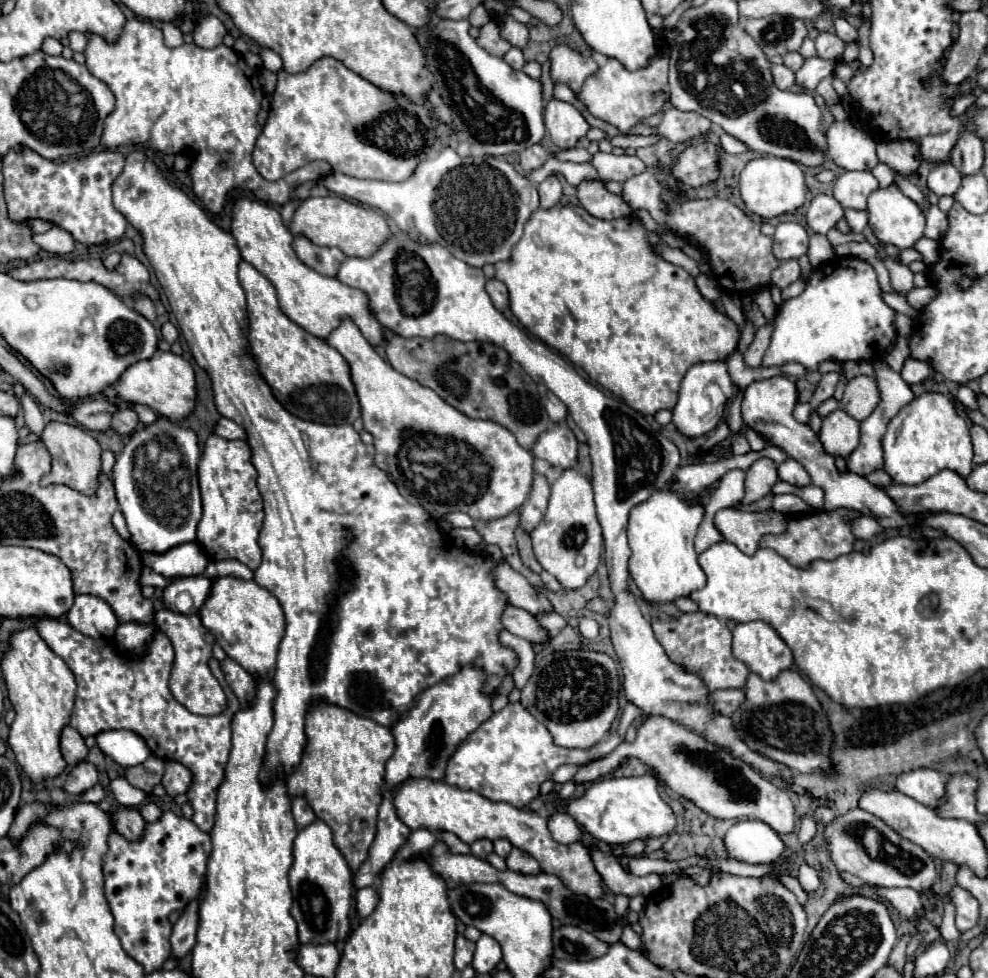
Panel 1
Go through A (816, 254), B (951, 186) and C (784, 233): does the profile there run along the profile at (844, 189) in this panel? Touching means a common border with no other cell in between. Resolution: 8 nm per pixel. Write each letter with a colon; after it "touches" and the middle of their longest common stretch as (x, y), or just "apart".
A: apart
B: apart
C: apart

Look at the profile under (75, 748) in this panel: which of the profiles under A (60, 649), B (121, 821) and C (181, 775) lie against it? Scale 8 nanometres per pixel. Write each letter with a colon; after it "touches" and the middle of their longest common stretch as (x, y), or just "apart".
A: touches (77, 730)
B: apart
C: apart

